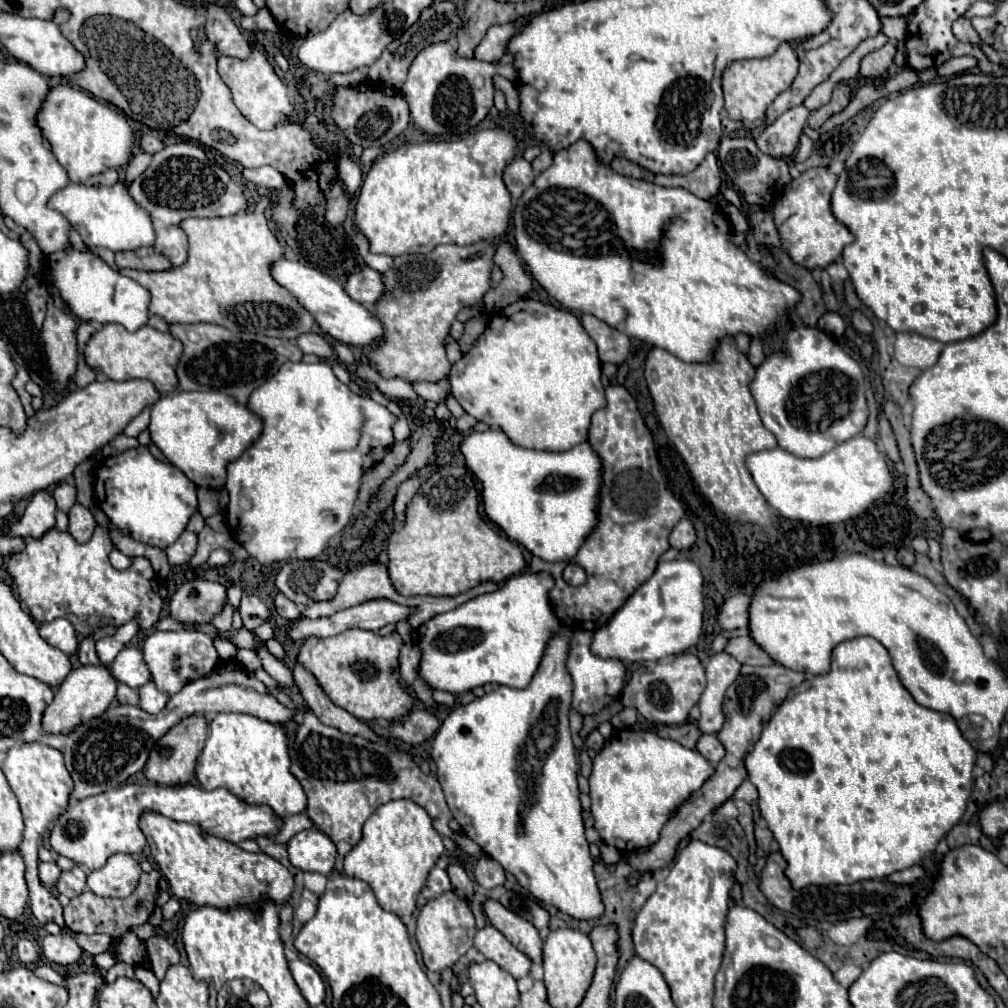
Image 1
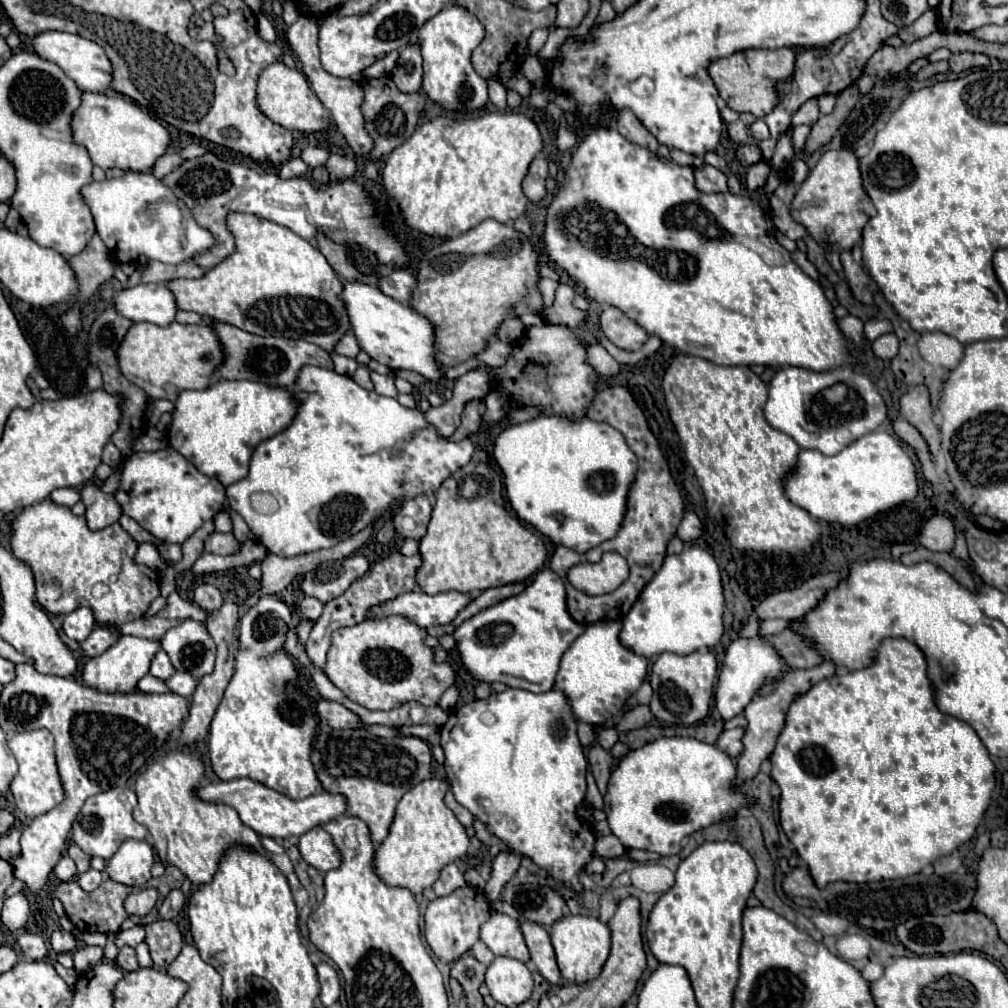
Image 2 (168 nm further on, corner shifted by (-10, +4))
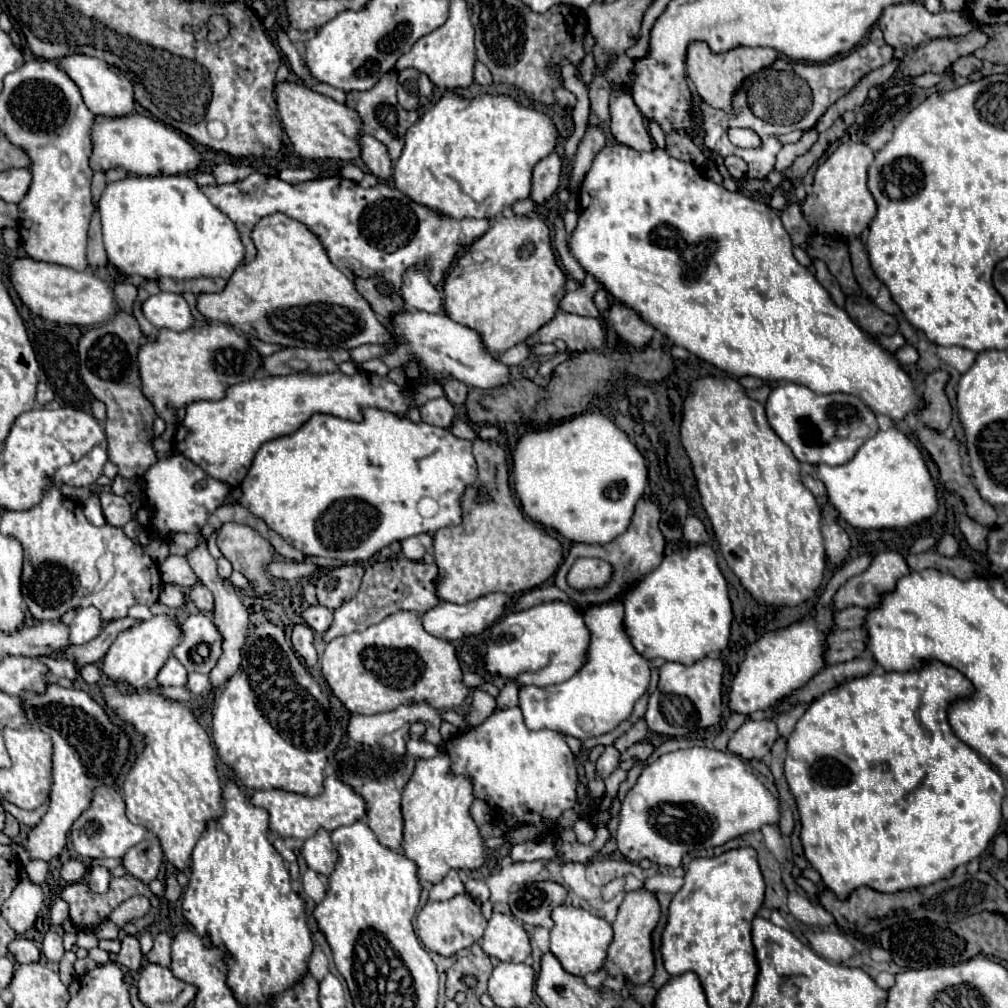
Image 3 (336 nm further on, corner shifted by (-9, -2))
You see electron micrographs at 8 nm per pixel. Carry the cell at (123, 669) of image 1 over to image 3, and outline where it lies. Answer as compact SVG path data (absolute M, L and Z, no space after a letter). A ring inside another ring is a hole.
M171 656L165 662L165 666L161 668L157 682L161 686L185 686L187 684L187 668L175 656Z

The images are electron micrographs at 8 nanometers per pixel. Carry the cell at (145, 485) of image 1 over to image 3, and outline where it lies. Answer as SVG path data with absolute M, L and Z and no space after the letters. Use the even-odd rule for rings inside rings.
M173 454L165 460L155 462L153 468L149 468L149 472L143 478L145 496L155 510L149 530L151 534L157 532L157 536L161 538L169 538L169 534L173 536L177 532L197 534L201 530L201 524L205 524L205 520L209 518L209 512L217 510L229 494L229 486L225 482L209 476L183 454Z

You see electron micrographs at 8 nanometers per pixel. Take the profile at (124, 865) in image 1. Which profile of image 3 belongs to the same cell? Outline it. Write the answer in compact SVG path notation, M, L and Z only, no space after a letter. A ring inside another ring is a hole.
M147 836L141 844L133 846L123 856L123 866L127 868L127 874L137 876L145 884L155 880L155 876L159 874L161 862L163 862L163 850L157 836Z

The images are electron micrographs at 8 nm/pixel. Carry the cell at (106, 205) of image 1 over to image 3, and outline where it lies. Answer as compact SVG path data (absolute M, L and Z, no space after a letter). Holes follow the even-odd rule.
M189 174L181 176L127 176L119 182L107 184L99 200L99 212L103 222L103 244L109 262L125 276L143 276L147 280L157 280L169 276L175 280L191 278L229 278L235 268L245 258L245 246L241 242L239 230L215 208L209 198L201 192L197 182Z

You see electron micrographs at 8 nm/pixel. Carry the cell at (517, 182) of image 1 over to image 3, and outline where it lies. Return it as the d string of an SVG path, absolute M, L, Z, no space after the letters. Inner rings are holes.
M551 152L543 160L539 160L533 168L531 198L537 204L545 204L557 190L559 180L561 180L561 156L557 152Z

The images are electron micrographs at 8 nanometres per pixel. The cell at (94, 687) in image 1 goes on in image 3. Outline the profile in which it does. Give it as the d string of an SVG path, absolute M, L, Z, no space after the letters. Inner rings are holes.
M159 614L159 616L153 616L151 620L137 622L135 626L127 628L115 638L109 652L103 658L101 670L113 682L125 682L133 688L145 688L147 684L155 682L159 670L171 656L171 650L181 642L181 638L183 638L183 632L177 618L169 614Z

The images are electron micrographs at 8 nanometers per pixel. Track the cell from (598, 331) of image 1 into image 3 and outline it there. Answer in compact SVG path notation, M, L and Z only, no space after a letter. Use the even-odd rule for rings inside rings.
M615 302L609 310L609 324L613 326L613 330L617 332L617 336L621 336L621 340L625 340L625 344L633 344L633 348L643 348L655 334L655 328L647 322L643 322L643 318L629 306Z

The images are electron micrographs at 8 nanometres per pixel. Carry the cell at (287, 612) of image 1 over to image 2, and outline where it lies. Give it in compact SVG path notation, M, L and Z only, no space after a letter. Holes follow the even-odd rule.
M304 598L304 600L298 604L300 614L302 614L304 618L312 618L312 620L316 620L316 618L322 614L322 608L324 608L324 604L318 602L316 598Z

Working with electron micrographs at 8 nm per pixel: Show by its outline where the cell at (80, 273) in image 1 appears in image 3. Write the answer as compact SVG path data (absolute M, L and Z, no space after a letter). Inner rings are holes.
M159 292L143 302L145 318L157 328L189 330L195 324L191 306L181 294Z

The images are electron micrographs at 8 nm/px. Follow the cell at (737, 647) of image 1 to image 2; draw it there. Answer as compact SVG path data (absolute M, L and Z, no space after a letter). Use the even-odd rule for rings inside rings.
M784 630L778 634L766 636L766 642L776 648L780 658L790 666L790 668L810 668L822 662L820 654L810 648L798 634Z

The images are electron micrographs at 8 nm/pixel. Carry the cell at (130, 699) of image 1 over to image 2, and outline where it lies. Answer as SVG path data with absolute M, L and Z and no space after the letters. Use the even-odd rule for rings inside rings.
M144 676L140 682L138 682L138 690L140 692L146 692L146 694L162 694L162 692L168 692L166 684L154 676Z

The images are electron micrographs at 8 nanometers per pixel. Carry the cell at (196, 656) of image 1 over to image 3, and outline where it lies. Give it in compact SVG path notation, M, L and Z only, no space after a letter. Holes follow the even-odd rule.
M193 614L193 616L189 616L183 624L181 624L181 630L183 630L183 642L173 650L173 656L177 658L177 660L181 660L181 664L185 664L185 668L189 670L189 672L201 672L201 674L209 674L213 668L215 668L215 664L217 664L217 660L219 660L219 656L221 656L221 644L223 644L223 638L221 638L221 634L219 634L219 630L217 630L217 626L213 624L213 620L207 616L207 614ZM201 642L205 642L207 646L209 646L209 658L207 660L203 660L201 664L197 664L197 662L193 662L193 658L191 658L191 652L197 648L197 644L201 644Z

